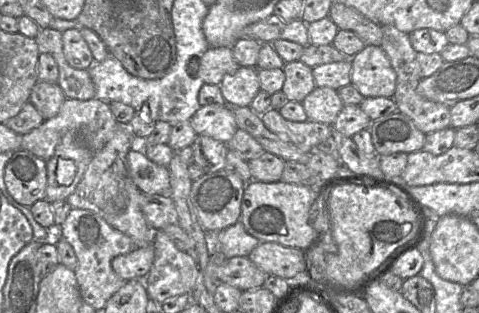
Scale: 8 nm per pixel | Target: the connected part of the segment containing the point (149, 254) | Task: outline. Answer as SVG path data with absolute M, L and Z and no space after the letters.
M150 244L115 257L111 262L111 266L115 273L125 281L144 281L151 269L153 260L154 246Z

